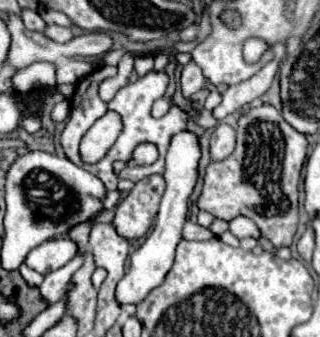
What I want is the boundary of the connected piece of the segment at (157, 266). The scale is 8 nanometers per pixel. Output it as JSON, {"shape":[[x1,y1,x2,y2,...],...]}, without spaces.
{"shape":[[191,130,173,134,173,138,169,142,169,150,167,150,165,172,163,172,167,188,165,188,165,194,163,194,163,200,159,206,159,214,155,218,155,228,151,230,147,240,133,252,129,272,117,284,119,304,139,304,153,288,157,288,165,280,169,268,173,266,175,248,183,240,181,232,183,232,183,224,185,224,187,212,189,212,189,196,191,196,191,192,197,184,197,176,199,176,199,160,201,160,199,136]]}

